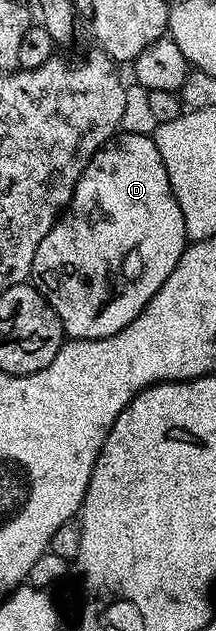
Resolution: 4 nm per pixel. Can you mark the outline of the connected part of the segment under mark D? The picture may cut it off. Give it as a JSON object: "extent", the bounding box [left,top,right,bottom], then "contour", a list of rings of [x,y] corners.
{"extent":[30,133,188,339],"contour":[[[122,133],[113,141],[101,147],[92,157],[92,161],[84,169],[80,181],[76,181],[76,189],[70,198],[70,205],[59,215],[58,220],[48,229],[44,241],[40,241],[40,249],[36,249],[36,257],[32,257],[32,269],[30,270],[30,279],[32,285],[56,309],[56,317],[60,317],[60,325],[63,332],[70,339],[103,339],[112,337],[120,333],[160,293],[160,285],[168,281],[168,276],[172,274],[172,269],[176,269],[176,261],[186,252],[188,240],[186,237],[186,226],[184,225],[184,213],[180,213],[180,205],[172,193],[172,185],[168,181],[168,173],[164,169],[164,161],[160,157],[160,149],[156,149],[153,138],[149,134],[127,134]]]}

